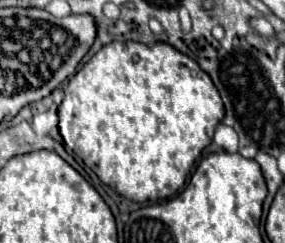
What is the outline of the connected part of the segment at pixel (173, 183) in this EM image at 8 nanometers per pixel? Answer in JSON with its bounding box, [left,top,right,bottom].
[59,42,225,202]

